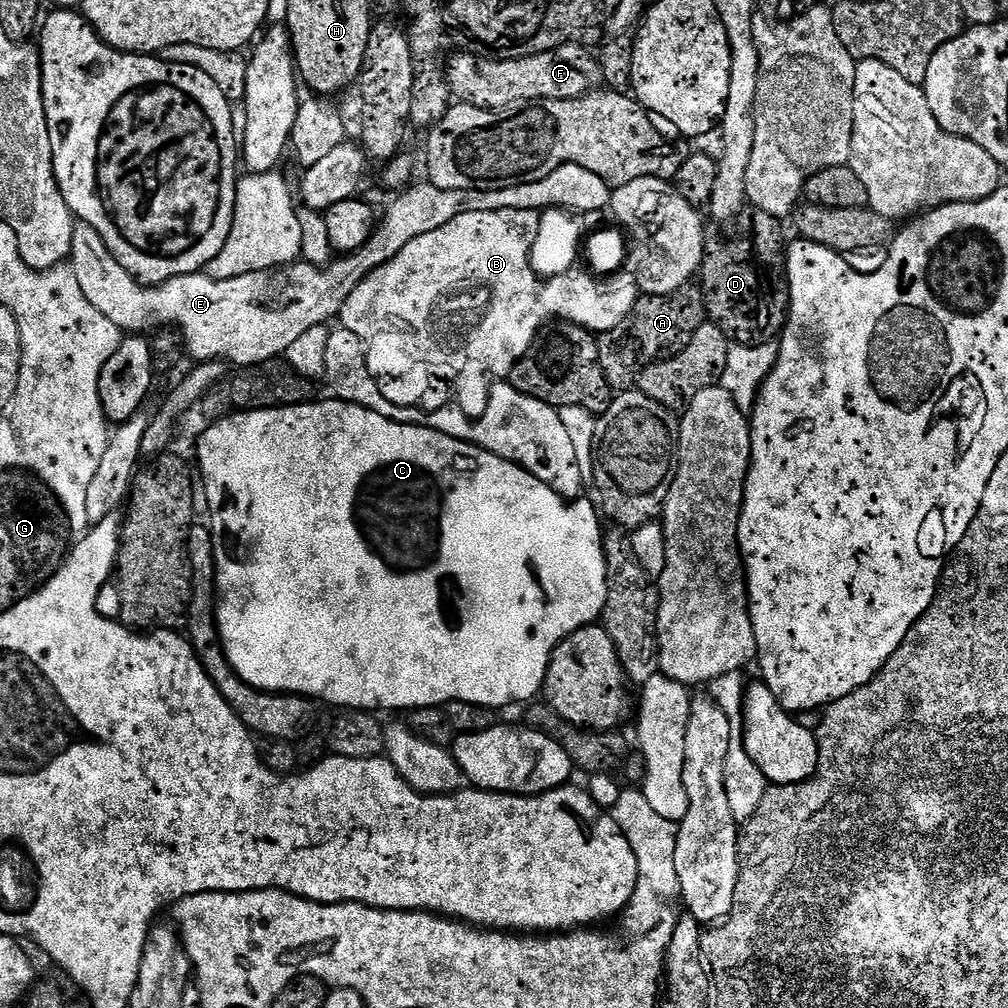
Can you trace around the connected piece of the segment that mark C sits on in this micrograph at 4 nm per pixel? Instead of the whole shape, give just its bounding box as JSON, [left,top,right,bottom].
[196,398,608,710]

